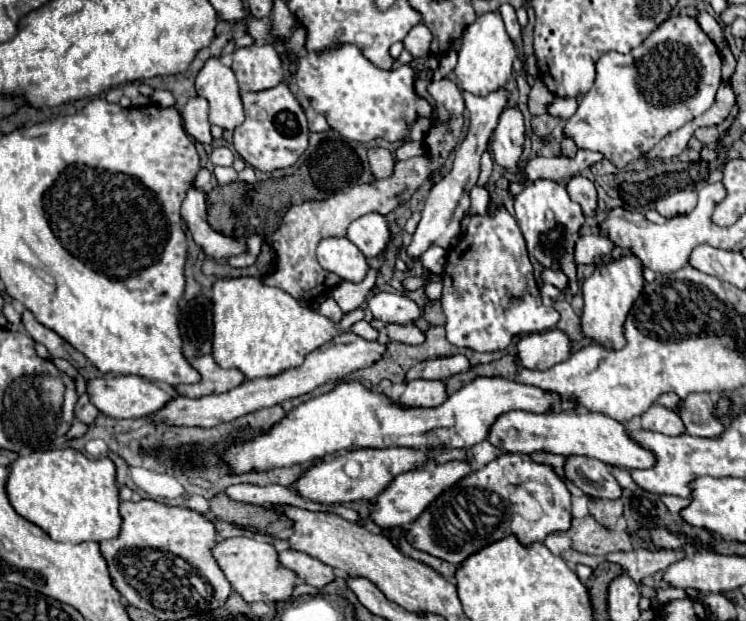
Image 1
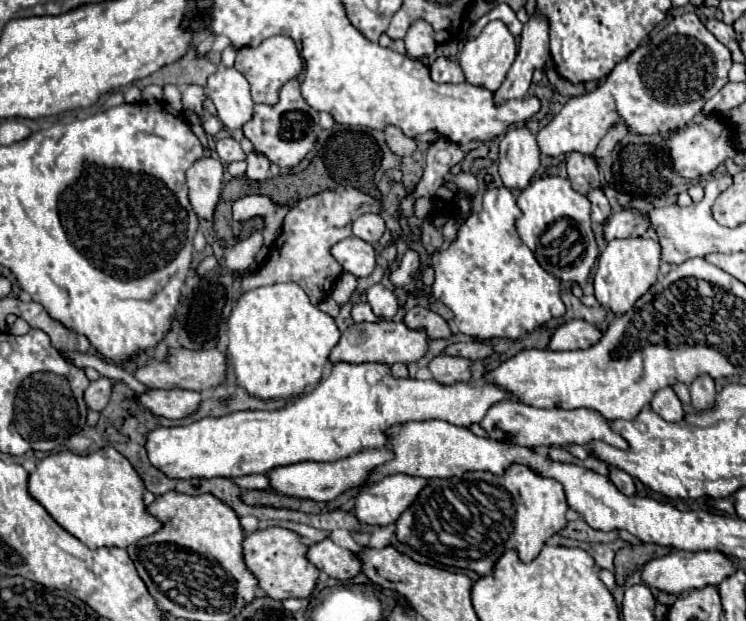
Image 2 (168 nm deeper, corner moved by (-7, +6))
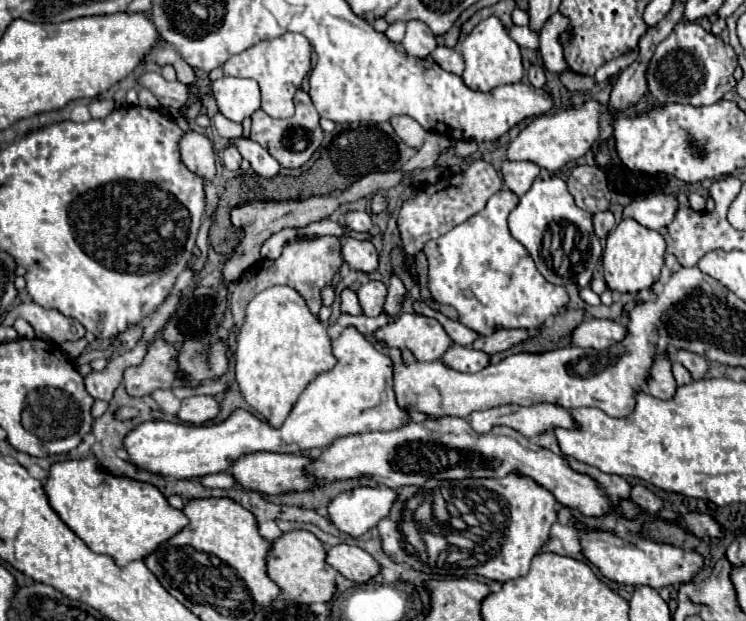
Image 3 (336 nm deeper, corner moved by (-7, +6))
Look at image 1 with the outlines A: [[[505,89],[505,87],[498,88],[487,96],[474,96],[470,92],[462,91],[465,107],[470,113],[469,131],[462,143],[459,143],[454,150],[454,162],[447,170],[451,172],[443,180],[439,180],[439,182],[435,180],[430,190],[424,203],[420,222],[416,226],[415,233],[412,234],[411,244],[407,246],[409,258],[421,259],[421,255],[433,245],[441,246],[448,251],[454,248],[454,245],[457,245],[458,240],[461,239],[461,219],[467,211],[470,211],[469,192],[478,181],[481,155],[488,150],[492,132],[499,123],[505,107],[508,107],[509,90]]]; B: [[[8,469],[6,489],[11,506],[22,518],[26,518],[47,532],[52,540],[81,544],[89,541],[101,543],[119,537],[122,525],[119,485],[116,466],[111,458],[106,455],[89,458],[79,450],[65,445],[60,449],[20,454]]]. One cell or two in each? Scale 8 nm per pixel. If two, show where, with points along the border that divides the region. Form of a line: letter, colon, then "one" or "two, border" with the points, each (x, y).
A: one
B: one

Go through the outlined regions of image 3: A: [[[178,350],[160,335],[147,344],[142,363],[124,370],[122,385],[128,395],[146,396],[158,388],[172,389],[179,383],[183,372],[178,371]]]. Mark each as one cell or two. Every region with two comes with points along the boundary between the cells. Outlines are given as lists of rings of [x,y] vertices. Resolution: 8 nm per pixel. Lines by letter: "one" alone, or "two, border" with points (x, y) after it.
A: one

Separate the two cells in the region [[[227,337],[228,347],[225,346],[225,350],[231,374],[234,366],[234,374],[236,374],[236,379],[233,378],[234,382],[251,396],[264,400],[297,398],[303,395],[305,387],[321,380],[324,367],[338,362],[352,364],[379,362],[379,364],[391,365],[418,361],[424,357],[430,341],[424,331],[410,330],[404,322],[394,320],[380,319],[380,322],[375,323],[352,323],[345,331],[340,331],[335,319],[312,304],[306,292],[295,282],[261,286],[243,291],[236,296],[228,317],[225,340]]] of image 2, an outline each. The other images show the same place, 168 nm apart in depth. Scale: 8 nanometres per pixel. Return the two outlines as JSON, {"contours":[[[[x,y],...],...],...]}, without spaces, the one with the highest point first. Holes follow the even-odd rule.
{"contours":[[[[283,282],[271,284],[269,286],[261,286],[259,288],[254,288],[253,290],[243,291],[241,294],[236,296],[230,316],[228,317],[225,340],[227,337],[228,347],[225,346],[225,350],[227,351],[231,374],[232,366],[234,366],[234,374],[236,374],[236,379],[233,378],[234,382],[238,384],[239,388],[245,389],[245,391],[247,391],[248,394],[251,394],[251,396],[268,400],[287,397],[297,398],[303,395],[305,387],[319,382],[323,376],[322,372],[324,372],[324,367],[330,365],[328,356],[330,355],[332,348],[334,348],[336,343],[339,341],[341,331],[338,328],[335,319],[332,318],[332,316],[329,316],[329,314],[326,314],[326,312],[322,312],[320,307],[316,307],[315,304],[312,304],[306,292],[304,292],[300,286],[297,286],[295,282]]],[[[380,319],[380,322],[375,323],[352,323],[345,331],[341,331],[341,337],[330,351],[328,361],[330,365],[338,362],[379,362],[385,365],[410,363],[424,357],[429,341],[429,336],[424,331],[410,330],[402,321]]]]}

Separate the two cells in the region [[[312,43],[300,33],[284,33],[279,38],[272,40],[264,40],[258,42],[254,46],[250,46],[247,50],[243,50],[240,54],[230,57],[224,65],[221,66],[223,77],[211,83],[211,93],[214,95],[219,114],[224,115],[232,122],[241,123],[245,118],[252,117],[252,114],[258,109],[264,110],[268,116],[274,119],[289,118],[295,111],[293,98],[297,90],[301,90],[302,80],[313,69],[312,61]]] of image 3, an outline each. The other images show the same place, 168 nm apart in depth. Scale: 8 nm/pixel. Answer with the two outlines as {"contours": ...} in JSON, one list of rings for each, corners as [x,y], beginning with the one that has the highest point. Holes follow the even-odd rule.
{"contours":[[[[284,33],[279,38],[264,40],[240,54],[230,57],[221,66],[223,76],[254,80],[260,89],[261,109],[274,119],[289,118],[295,111],[293,98],[301,90],[302,80],[313,69],[312,43],[300,33]]],[[[223,76],[211,83],[219,114],[241,123],[261,109],[259,85],[252,79]]]]}

